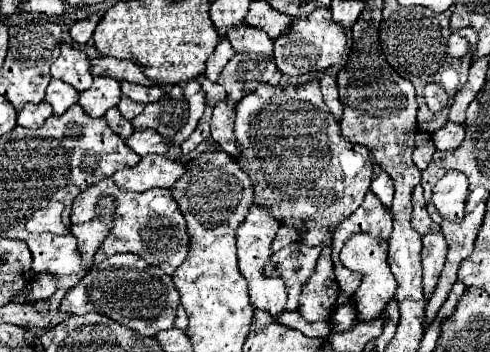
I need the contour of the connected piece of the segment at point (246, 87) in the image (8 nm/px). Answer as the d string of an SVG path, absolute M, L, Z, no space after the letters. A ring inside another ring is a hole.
M236 53L220 73L218 83L226 89L232 103L240 101L246 93L252 93L260 83L278 85L280 69L274 65L272 57Z

